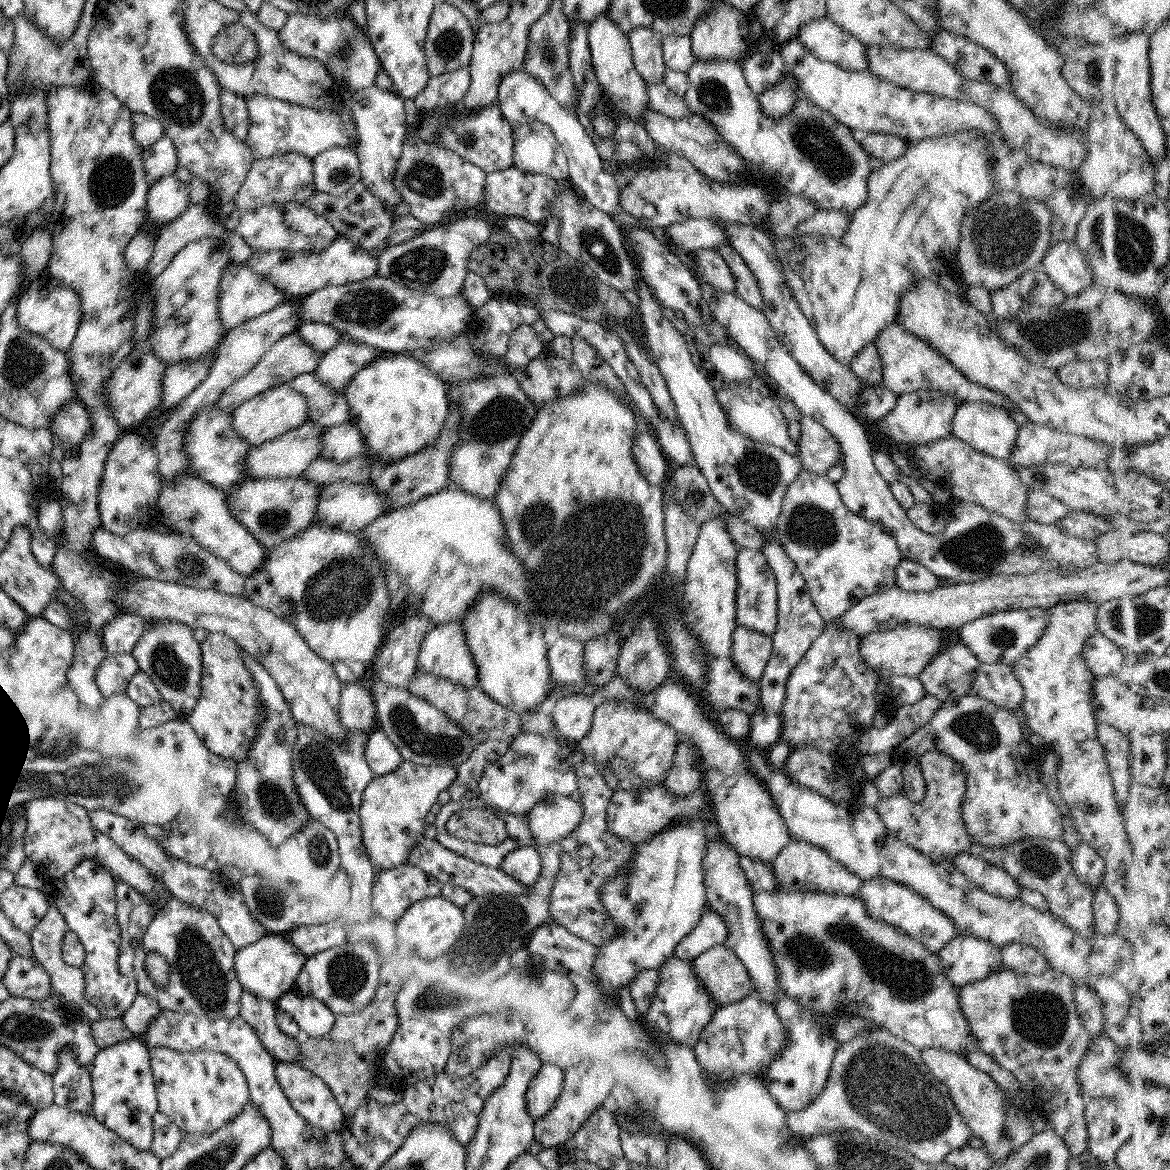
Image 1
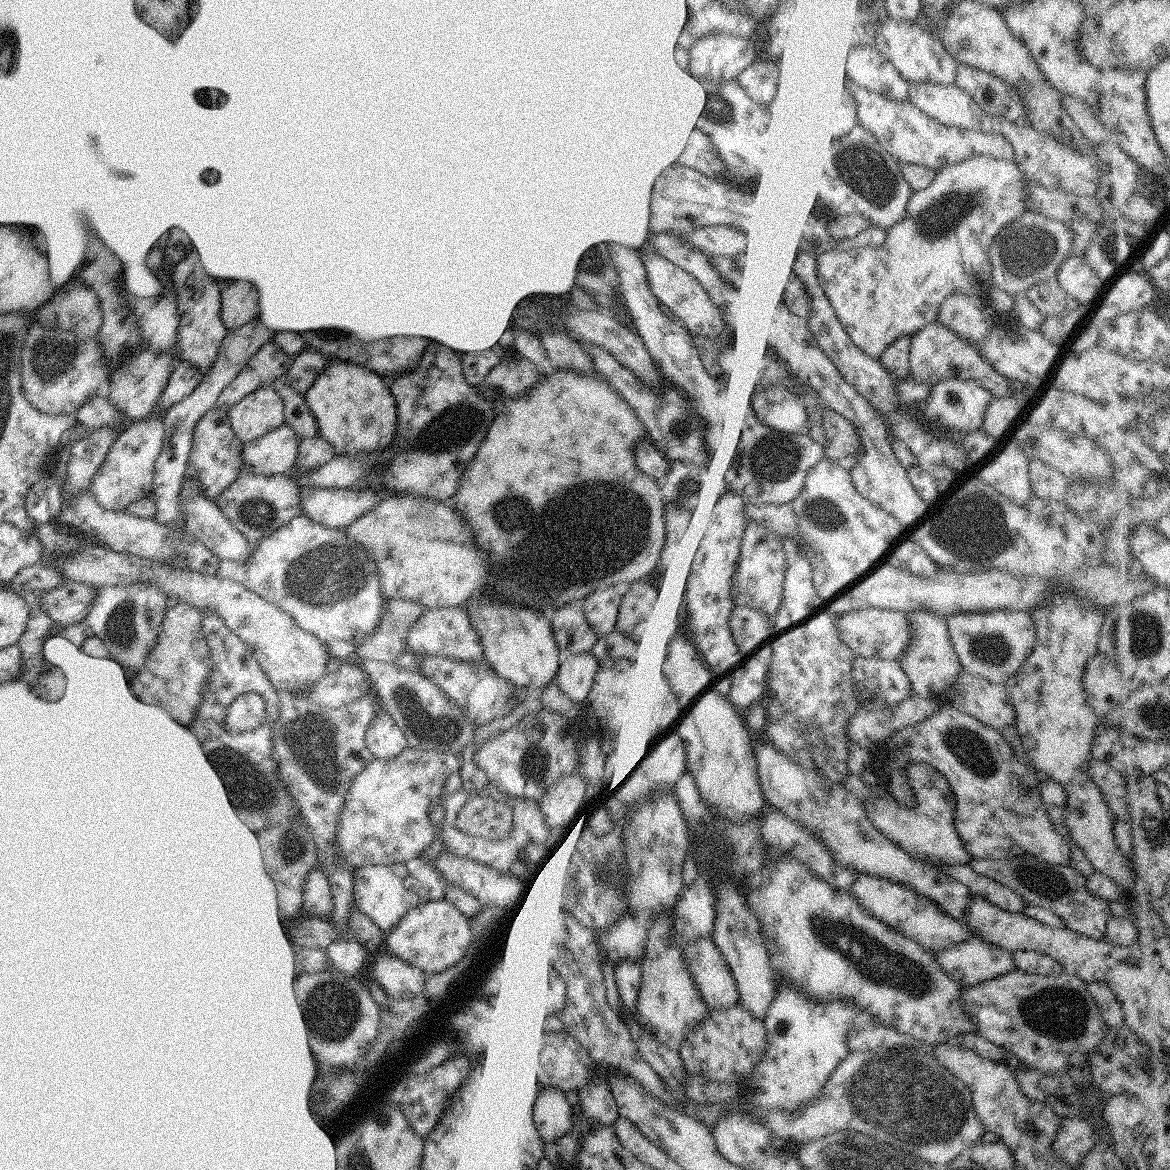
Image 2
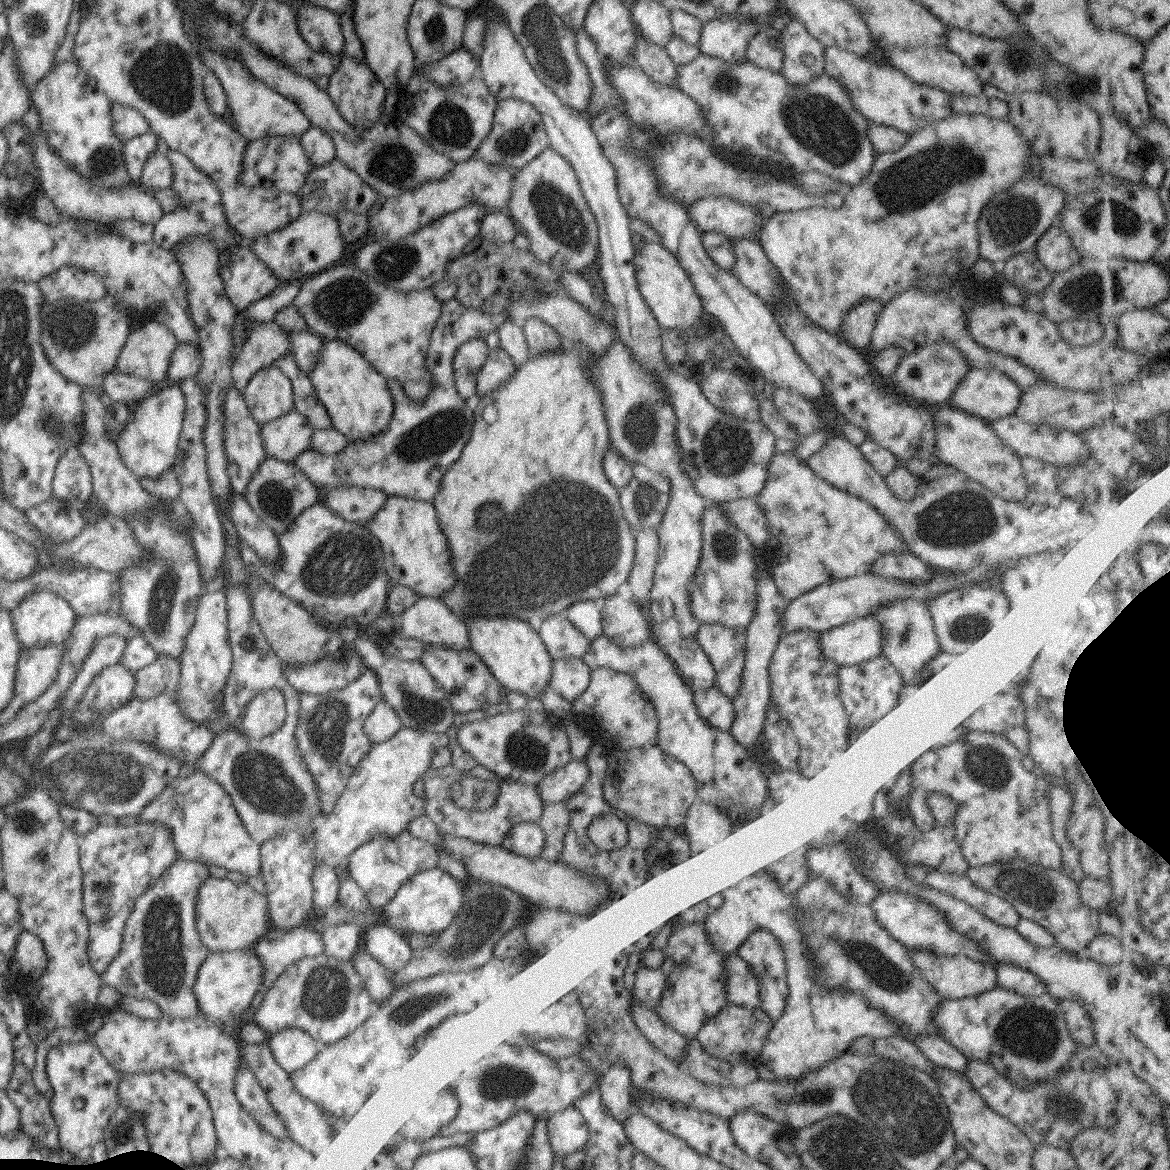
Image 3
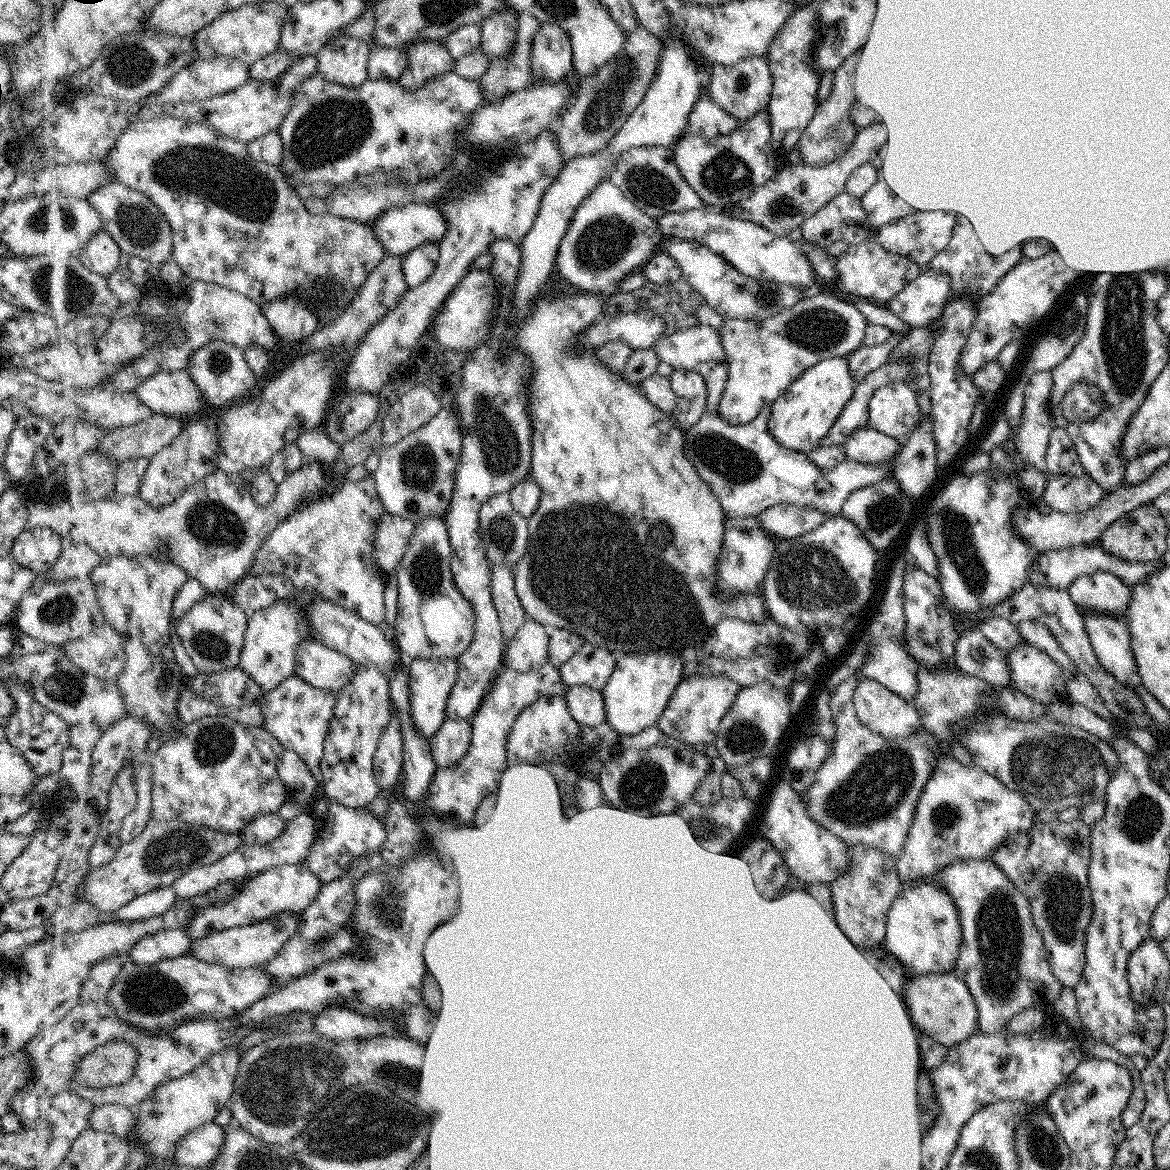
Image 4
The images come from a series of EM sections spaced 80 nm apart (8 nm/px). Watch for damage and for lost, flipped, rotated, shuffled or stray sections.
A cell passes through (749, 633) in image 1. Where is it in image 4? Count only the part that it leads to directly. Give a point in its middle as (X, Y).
(431, 682)

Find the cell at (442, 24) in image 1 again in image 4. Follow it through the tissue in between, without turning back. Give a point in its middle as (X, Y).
(741, 90)

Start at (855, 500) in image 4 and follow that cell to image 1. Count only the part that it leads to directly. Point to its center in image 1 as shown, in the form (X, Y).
(279, 510)

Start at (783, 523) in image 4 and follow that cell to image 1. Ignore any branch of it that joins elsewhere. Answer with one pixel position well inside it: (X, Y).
(351, 507)

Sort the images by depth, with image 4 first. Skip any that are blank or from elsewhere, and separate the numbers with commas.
4, 3, 2, 1

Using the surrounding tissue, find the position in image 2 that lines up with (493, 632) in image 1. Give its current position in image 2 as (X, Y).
(489, 613)

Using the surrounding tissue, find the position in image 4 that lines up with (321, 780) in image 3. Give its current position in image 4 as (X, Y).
(821, 780)

